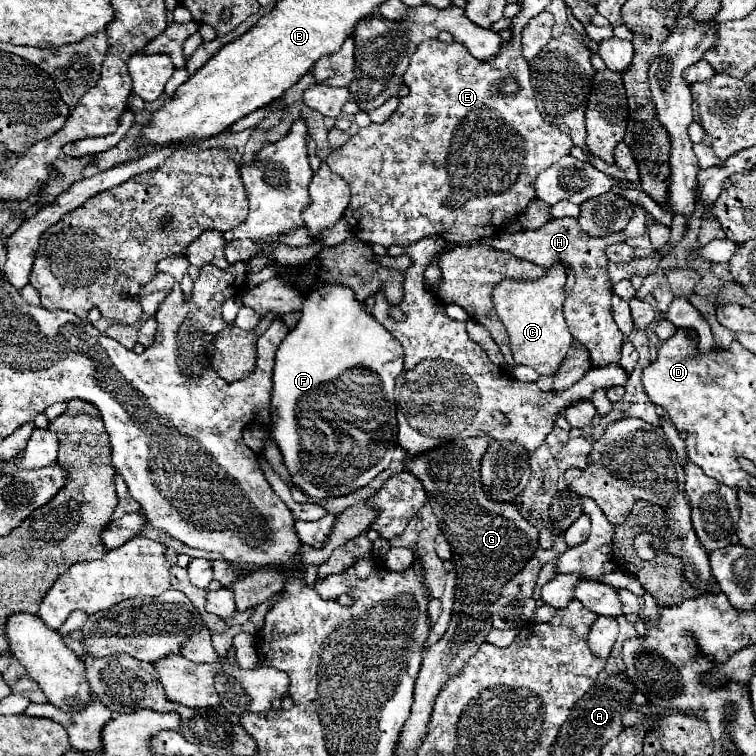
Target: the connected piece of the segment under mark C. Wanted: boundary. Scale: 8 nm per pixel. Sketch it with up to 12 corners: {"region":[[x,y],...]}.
{"region":[[564,265],[500,281],[492,301],[514,361],[554,375],[574,337]]}

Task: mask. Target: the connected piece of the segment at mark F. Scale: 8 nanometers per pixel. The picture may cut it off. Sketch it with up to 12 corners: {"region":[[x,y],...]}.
{"region":[[322,283],[276,351],[272,439],[312,497],[398,445],[400,341]]}

